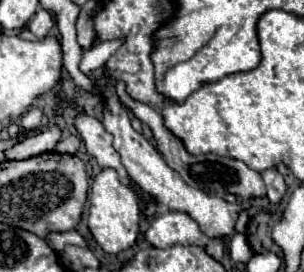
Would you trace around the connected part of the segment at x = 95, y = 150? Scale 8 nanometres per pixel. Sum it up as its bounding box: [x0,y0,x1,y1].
[76,113,134,187]

